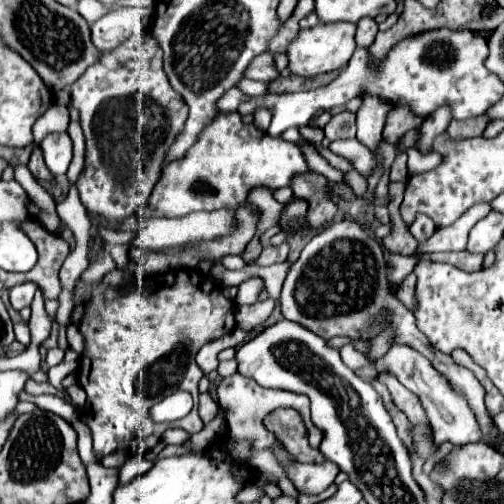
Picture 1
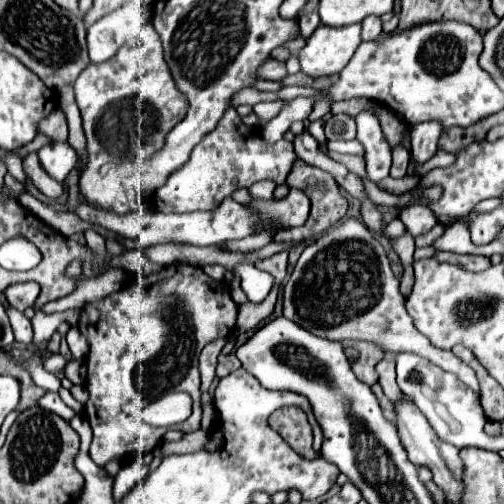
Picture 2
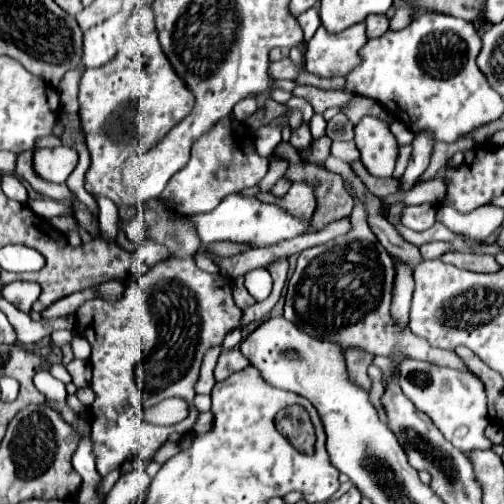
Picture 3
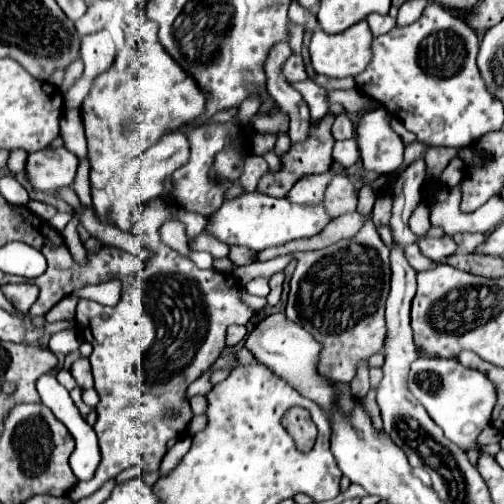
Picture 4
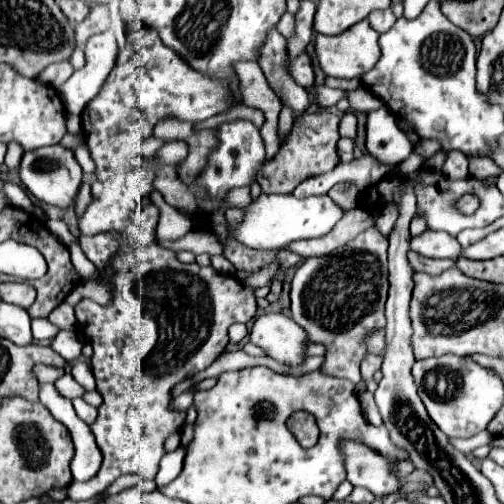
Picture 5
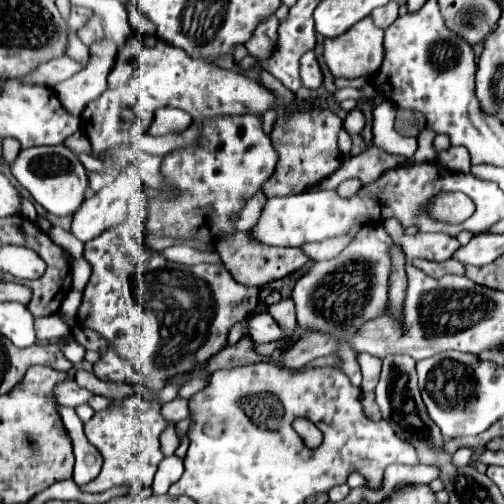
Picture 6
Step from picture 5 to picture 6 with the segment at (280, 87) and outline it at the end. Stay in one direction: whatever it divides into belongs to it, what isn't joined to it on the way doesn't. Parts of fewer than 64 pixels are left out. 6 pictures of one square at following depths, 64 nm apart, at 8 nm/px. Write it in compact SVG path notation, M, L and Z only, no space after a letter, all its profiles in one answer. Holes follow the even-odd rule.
M272 16L272 20L260 24L260 28L256 28L252 40L246 44L248 54L258 58L258 60L266 60L268 56L272 56L274 46L278 42L278 20L276 16Z

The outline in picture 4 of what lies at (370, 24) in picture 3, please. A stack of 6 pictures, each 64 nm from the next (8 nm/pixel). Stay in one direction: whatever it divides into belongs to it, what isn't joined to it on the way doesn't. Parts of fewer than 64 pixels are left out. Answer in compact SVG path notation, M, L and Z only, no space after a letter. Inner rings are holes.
M372 14L366 18L370 24L370 32L374 36L380 36L384 32L390 32L392 26L396 26L396 20L392 16L380 16L380 14Z

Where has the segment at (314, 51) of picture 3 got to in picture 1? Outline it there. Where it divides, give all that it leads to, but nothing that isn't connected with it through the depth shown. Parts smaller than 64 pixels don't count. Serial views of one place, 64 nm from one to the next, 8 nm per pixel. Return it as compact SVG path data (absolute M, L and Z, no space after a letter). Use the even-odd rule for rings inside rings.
M320 22L314 28L300 30L300 34L290 42L290 46L286 50L290 74L314 78L318 74L344 68L348 64L348 60L352 58L352 52L356 50L354 32L356 32L356 26L348 24L348 22L334 22L334 24L322 24Z

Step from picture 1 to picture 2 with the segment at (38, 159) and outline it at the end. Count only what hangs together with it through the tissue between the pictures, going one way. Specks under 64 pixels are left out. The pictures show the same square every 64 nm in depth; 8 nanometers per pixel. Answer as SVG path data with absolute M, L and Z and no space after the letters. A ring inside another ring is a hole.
M32 152L30 156L26 156L22 164L24 164L24 170L26 170L28 178L32 180L32 184L34 184L40 192L44 192L48 198L58 198L58 196L64 192L62 184L56 182L54 178L50 178L48 172L40 166L40 160L38 160L38 154L36 154L36 152Z

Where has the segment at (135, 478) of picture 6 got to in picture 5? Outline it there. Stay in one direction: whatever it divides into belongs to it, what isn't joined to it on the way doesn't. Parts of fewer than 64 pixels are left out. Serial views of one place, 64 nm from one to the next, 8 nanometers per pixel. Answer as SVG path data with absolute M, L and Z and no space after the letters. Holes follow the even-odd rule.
M146 200L146 202L142 204L142 210L140 210L140 212L136 214L134 224L130 224L124 232L102 232L102 234L96 234L96 236L82 236L82 238L80 238L80 246L82 246L84 254L96 264L96 268L100 268L100 264L104 264L104 260L108 260L108 256L112 256L112 252L122 250L120 242L122 242L122 238L126 236L126 238L130 238L130 240L136 244L136 248L130 250L130 252L136 254L136 258L140 260L140 268L136 268L136 272L120 272L120 276L108 276L108 280L104 280L104 282L108 282L108 284L114 286L114 300L112 300L112 304L100 306L100 304L96 304L96 302L88 300L88 298L84 298L84 300L80 300L80 302L76 304L78 332L80 332L80 334L92 344L92 348L94 348L94 354L92 354L92 358L90 358L90 364L92 364L92 372L94 372L94 378L96 378L96 390L98 390L100 396L104 398L102 406L98 408L98 418L96 418L96 422L90 426L92 432L94 432L94 436L96 436L96 444L98 444L98 448L100 448L100 452L102 452L102 456L104 456L104 462L102 462L98 474L96 474L92 480L84 482L82 486L70 486L70 488L68 488L68 496L70 496L72 500L88 500L88 498L92 498L92 496L104 492L118 476L130 474L130 472L138 474L142 480L154 480L154 476L156 476L156 472L158 472L158 462L160 462L160 458L166 454L166 450L164 450L166 438L172 436L172 434L178 434L178 432L182 430L184 420L186 420L186 412L176 412L176 410L172 410L172 388L174 388L174 384L182 382L184 378L192 378L194 374L206 370L206 368L226 350L226 346L228 346L228 326L234 324L234 322L246 324L246 322L250 322L250 320L254 318L254 314L256 314L256 302L254 302L254 292L252 292L252 288L240 284L240 282L238 282L234 276L230 276L230 274L216 272L212 266L202 268L202 266L198 266L198 264L194 264L194 262L192 262L192 264L180 262L172 250L160 246L158 240L156 240L156 224L158 224L158 218L160 218L158 206L152 204L150 200Z

